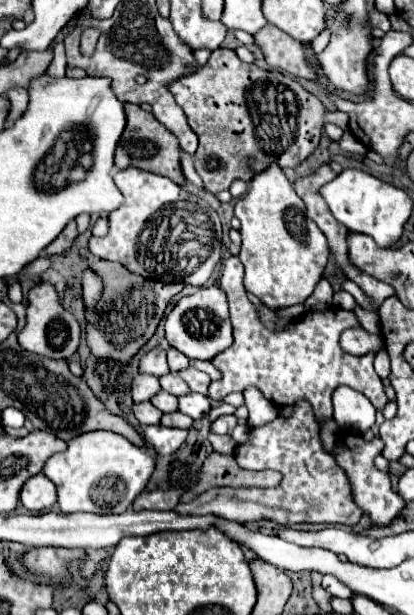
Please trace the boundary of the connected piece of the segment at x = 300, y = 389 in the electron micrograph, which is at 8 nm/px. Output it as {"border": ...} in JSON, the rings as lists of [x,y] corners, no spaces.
{"border":[[[229,257],[223,263],[223,275],[219,287],[227,293],[231,323],[233,323],[233,337],[235,343],[219,353],[213,359],[213,365],[223,373],[221,381],[211,383],[209,399],[223,401],[225,395],[233,391],[243,391],[249,385],[255,385],[271,403],[275,405],[289,405],[299,399],[307,399],[313,405],[317,419],[327,419],[333,415],[331,407],[331,393],[339,385],[353,387],[355,391],[363,393],[375,409],[383,409],[387,403],[387,395],[383,391],[381,377],[373,369],[373,353],[363,357],[355,357],[343,353],[339,345],[339,335],[349,327],[359,327],[353,311],[345,311],[339,307],[329,307],[327,311],[311,311],[305,313],[297,325],[289,327],[287,331],[271,333],[265,329],[257,317],[255,305],[247,299],[243,287],[243,265],[237,257]]]}

